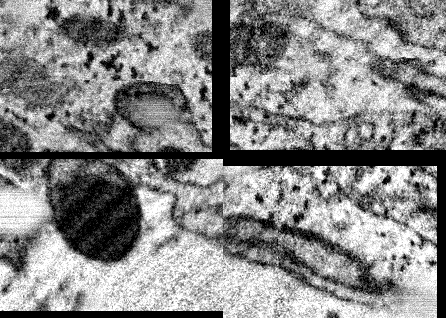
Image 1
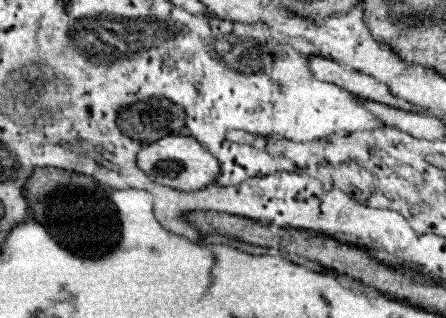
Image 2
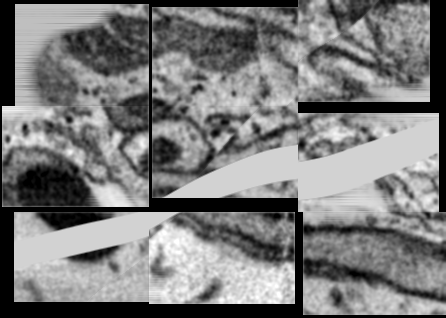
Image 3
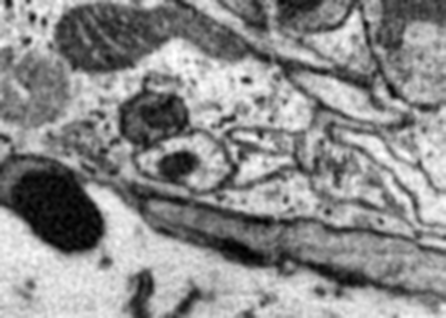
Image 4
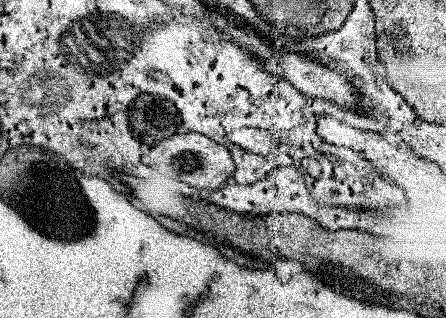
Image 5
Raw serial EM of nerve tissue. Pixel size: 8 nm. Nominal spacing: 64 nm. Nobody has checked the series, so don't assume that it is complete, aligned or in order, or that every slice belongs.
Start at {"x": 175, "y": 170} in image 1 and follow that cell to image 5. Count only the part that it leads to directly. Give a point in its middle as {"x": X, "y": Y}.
{"x": 188, "y": 157}

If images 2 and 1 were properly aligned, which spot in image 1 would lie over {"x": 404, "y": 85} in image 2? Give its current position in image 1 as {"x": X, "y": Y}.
{"x": 428, "y": 67}

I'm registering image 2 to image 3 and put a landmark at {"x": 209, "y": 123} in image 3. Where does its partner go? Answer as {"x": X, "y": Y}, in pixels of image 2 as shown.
{"x": 226, "y": 140}

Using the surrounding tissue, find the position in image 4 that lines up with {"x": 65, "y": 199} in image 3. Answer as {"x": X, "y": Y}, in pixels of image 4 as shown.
{"x": 71, "y": 206}

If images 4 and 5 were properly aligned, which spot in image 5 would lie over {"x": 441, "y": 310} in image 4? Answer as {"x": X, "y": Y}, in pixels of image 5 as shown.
{"x": 433, "y": 313}

